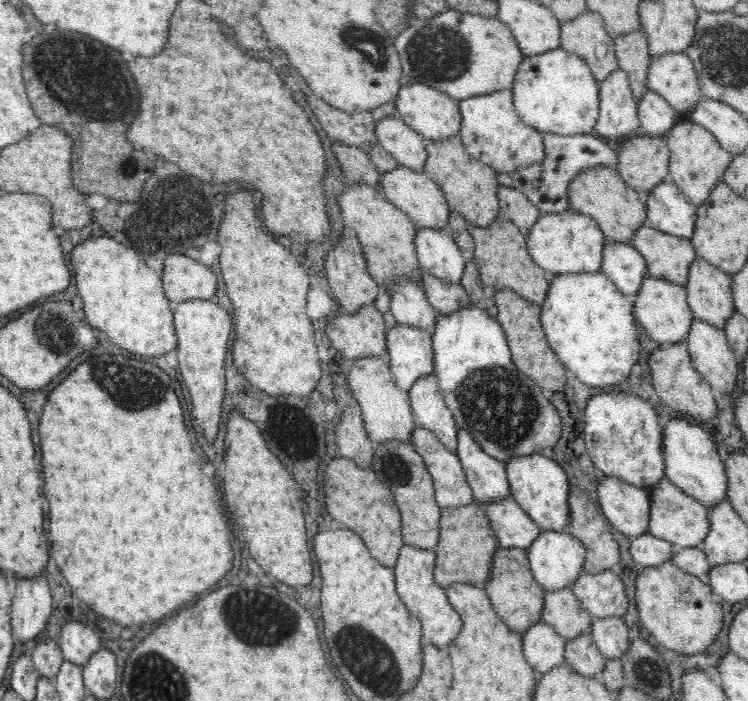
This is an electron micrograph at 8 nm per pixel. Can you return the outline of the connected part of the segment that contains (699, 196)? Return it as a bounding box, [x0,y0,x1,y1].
[665,122,732,205]

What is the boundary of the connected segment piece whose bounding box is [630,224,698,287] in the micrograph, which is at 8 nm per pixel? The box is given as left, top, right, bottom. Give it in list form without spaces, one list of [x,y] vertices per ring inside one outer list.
[[[644,224],[632,234],[630,244],[638,249],[646,259],[647,275],[672,281],[674,284],[685,287],[685,282],[688,280],[689,265],[698,257],[690,239],[669,235],[656,230],[649,224]]]

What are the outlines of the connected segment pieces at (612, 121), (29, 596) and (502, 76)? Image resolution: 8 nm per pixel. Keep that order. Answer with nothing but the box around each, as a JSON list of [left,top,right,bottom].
[[594,68,640,141],[11,580,52,642],[393,8,524,101]]

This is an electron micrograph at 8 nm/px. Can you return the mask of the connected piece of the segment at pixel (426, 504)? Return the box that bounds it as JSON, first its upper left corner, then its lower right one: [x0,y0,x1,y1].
[371,439,440,550]

